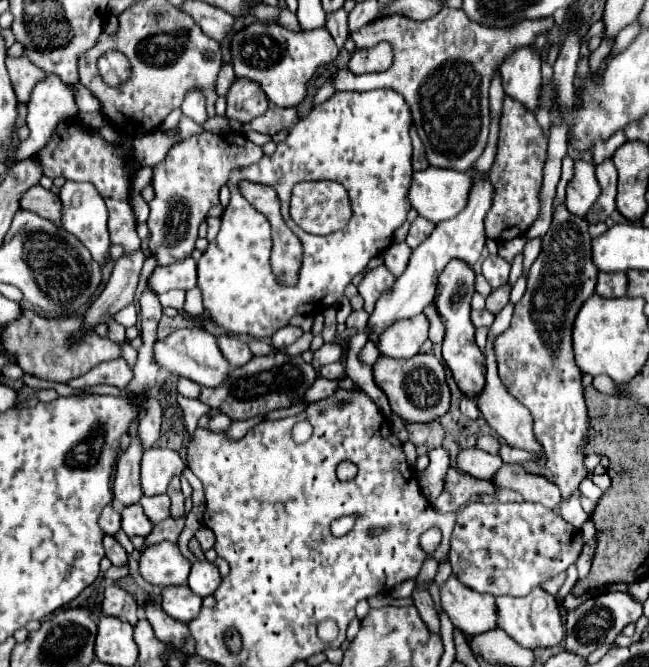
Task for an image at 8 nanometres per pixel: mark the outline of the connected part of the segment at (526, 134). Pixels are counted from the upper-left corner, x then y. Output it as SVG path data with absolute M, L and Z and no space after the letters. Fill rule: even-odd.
M503 100L501 132L497 144L497 156L491 166L491 182L495 184L493 206L485 218L487 238L495 242L507 242L527 232L533 220L539 216L539 184L543 180L543 160L547 152L547 136L543 136L535 114L523 112L515 100Z

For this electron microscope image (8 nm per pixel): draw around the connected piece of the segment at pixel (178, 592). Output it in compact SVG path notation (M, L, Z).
M175 586L163 590L161 606L171 618L187 624L199 616L201 598L195 596L189 586Z

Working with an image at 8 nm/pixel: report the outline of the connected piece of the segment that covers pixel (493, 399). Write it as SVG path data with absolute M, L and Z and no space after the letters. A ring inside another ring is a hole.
M507 304L497 316L495 316L495 322L493 326L489 328L489 338L487 338L487 346L485 346L485 356L487 356L487 384L485 384L485 390L483 394L479 396L477 400L477 406L483 414L483 418L487 420L487 424L513 448L521 448L521 450L527 450L535 456L543 456L543 446L539 444L539 440L535 438L535 432L533 432L533 416L531 412L527 412L527 408L523 408L523 404L519 404L509 392L503 390L503 384L497 376L497 358L495 358L495 350L493 350L493 342L499 334L503 334L507 328L509 328L509 322L511 322L511 314L513 314L513 304Z

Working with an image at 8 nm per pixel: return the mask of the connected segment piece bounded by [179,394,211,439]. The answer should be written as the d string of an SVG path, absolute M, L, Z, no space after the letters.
M179 394L179 404L181 404L183 412L185 412L185 422L187 422L187 431L189 439L191 439L195 428L197 428L199 418L201 418L203 414L207 414L207 412L211 410L211 406L203 404L203 402L199 402L199 400L189 400L189 398L183 398L181 394Z

